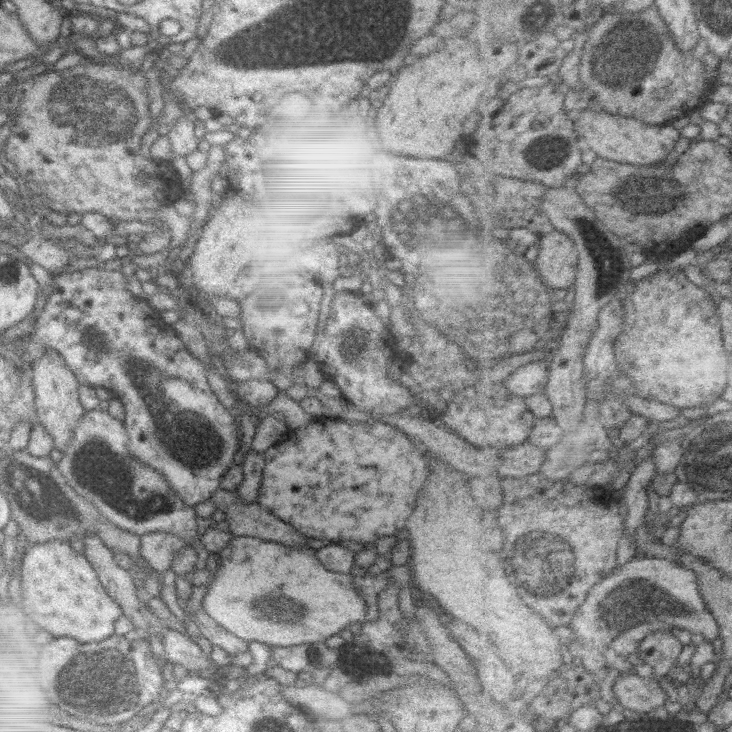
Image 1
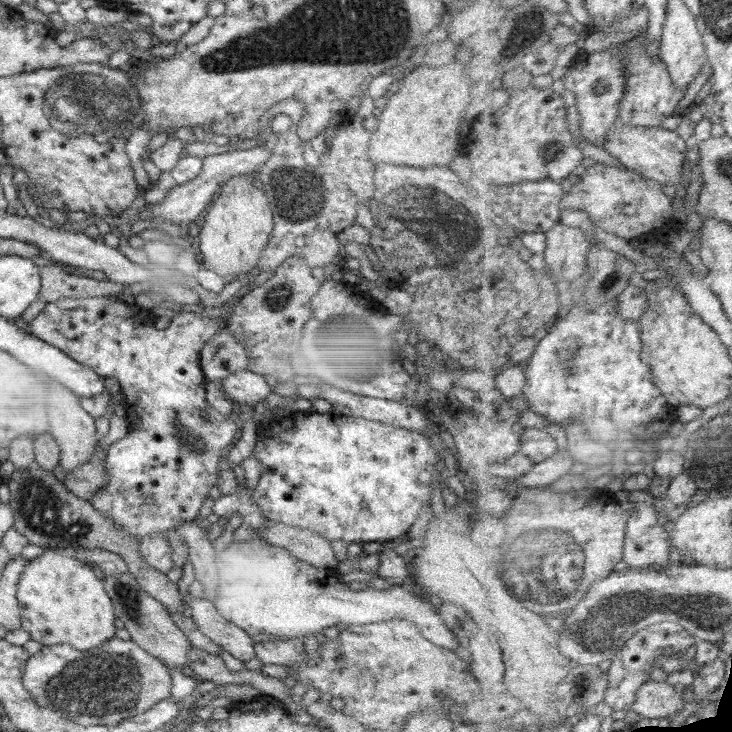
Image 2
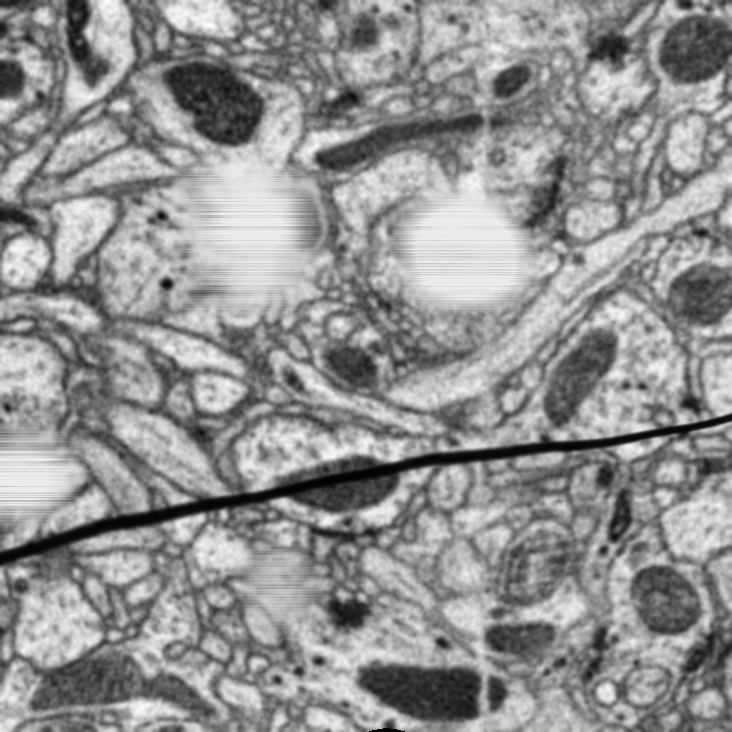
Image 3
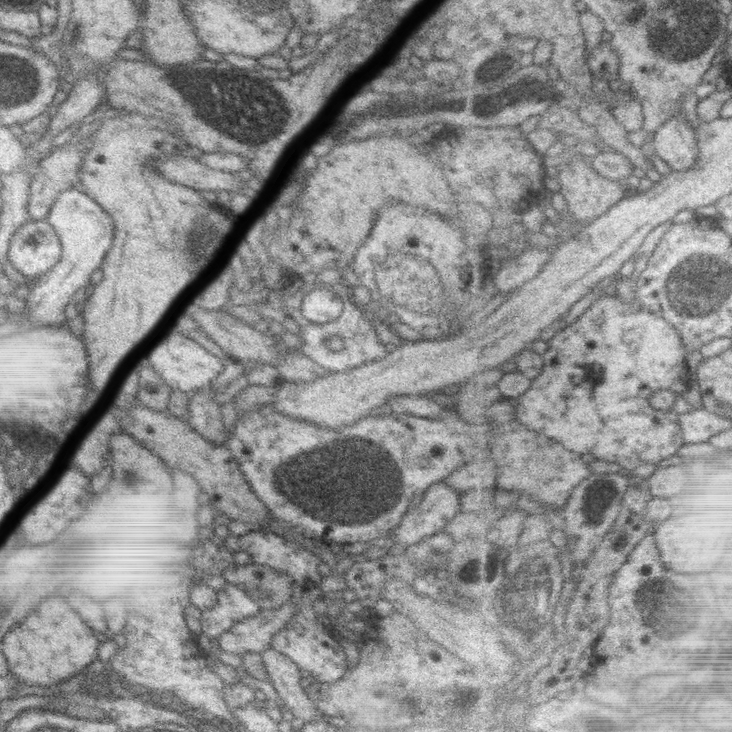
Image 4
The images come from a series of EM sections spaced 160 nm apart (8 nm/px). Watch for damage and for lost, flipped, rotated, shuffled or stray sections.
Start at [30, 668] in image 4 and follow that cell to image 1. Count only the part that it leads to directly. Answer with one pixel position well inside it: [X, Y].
[60, 591]

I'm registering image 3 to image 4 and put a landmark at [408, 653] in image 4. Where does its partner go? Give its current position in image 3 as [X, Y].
[407, 644]

